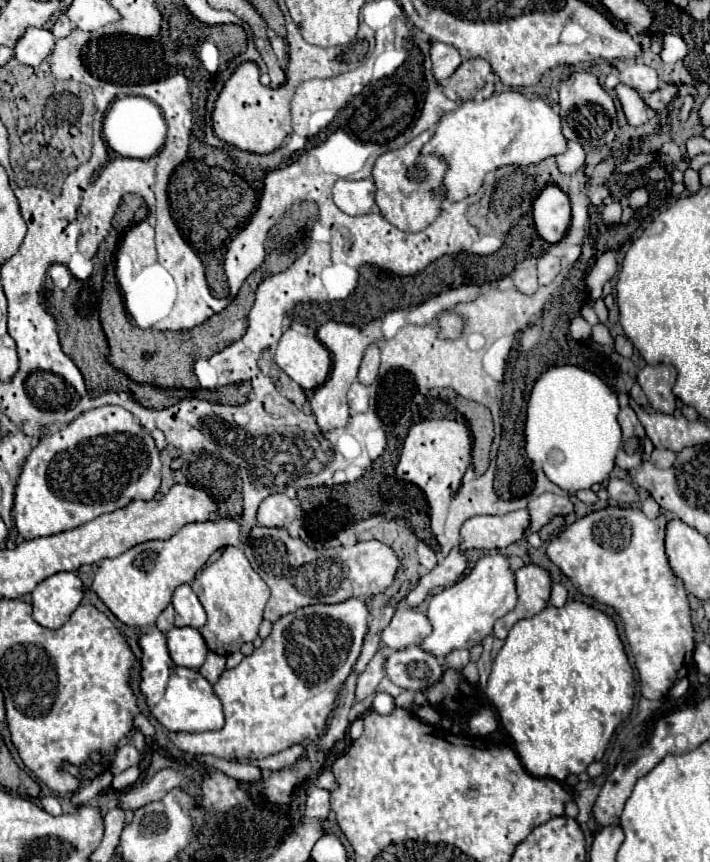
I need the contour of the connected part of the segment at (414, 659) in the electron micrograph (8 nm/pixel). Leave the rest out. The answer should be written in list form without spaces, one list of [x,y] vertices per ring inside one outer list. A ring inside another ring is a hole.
[[[410,645],[388,653],[384,671],[394,685],[410,691],[424,691],[440,681],[444,667],[436,657],[422,651],[418,645]]]

